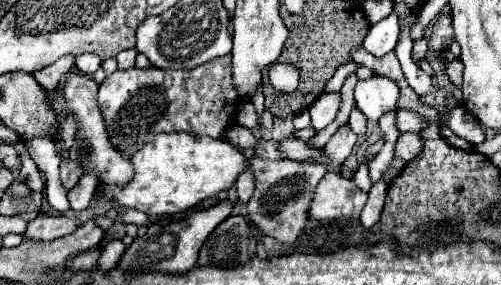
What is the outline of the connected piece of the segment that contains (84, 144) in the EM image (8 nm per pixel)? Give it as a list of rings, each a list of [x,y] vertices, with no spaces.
[[[77,71],[65,75],[63,97],[67,103],[67,113],[77,123],[77,137],[69,149],[69,159],[75,161],[77,165],[81,165],[83,171],[97,171],[97,179],[101,183],[123,187],[135,175],[133,163],[131,163],[129,155],[125,155],[125,153],[121,155],[121,151],[117,151],[117,147],[109,141],[105,119],[103,119],[103,113],[101,113],[99,103],[97,103],[97,91],[99,91],[99,85],[89,75],[83,75]]]

